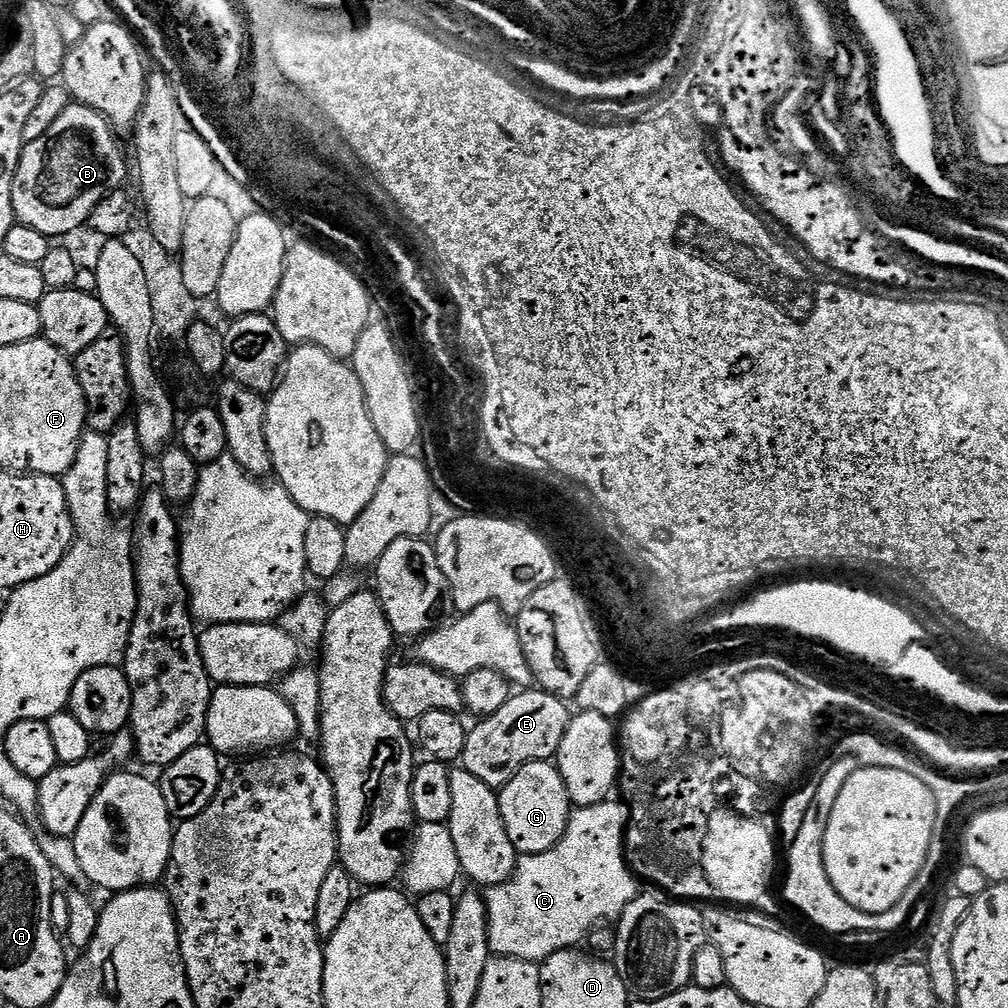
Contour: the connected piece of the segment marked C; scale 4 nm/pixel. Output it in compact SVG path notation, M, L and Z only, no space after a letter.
M609 798L601 804L576 808L568 819L566 834L553 848L533 856L521 855L512 877L487 889L484 901L488 911L488 937L495 955L543 962L562 950L583 945L597 928L619 921L626 906L636 900L638 880L626 859L628 810L617 800Z

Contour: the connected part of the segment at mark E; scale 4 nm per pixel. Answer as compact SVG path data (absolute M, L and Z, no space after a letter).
M543 690L517 691L500 707L495 714L490 714L475 721L476 725L468 728L466 746L462 750L460 760L462 767L474 778L482 778L486 786L502 789L522 766L539 760L552 760L556 751L562 746L562 738L566 738L568 723L573 713L561 697Z

